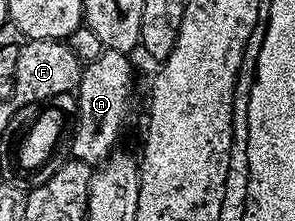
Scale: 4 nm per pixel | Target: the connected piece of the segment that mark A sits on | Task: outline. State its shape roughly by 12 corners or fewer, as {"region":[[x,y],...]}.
{"region":[[105,49],[81,70],[71,153],[90,167],[118,148],[133,65]]}

